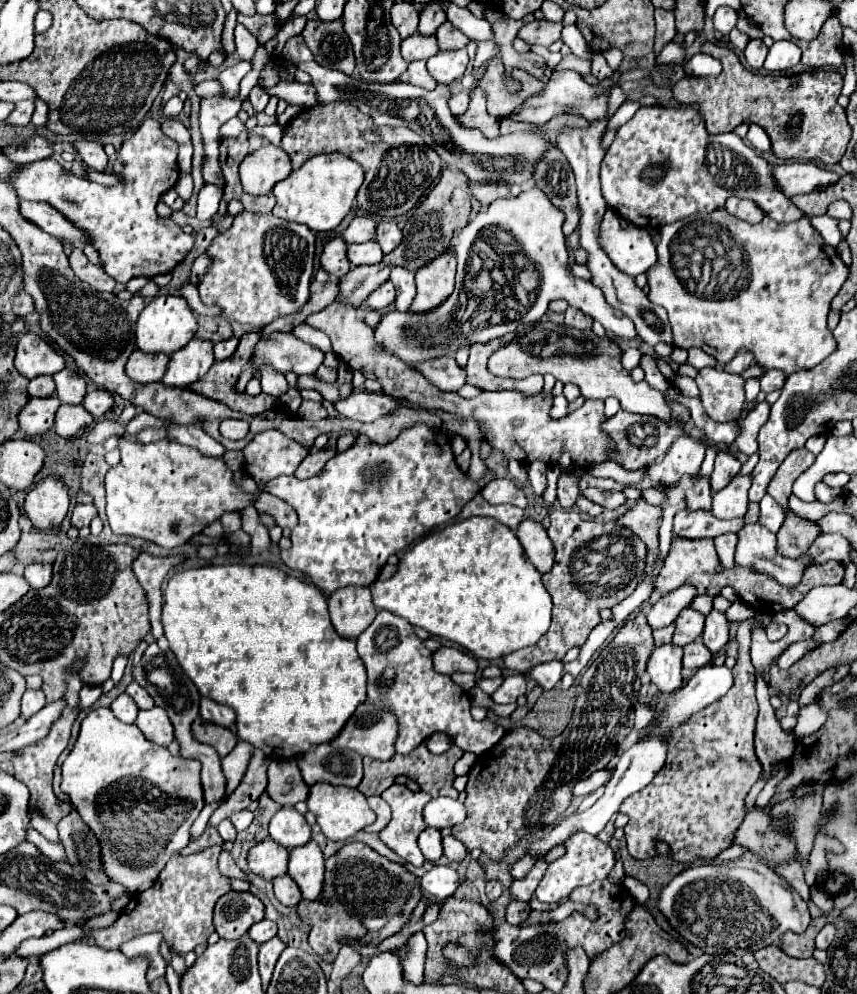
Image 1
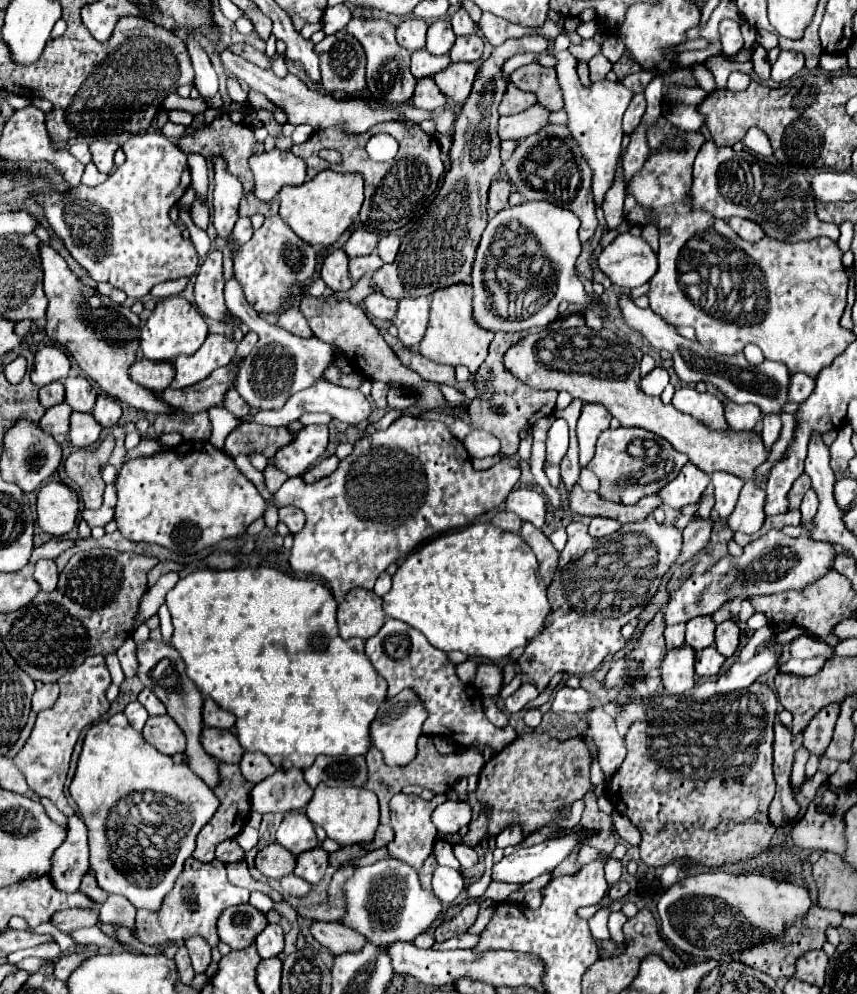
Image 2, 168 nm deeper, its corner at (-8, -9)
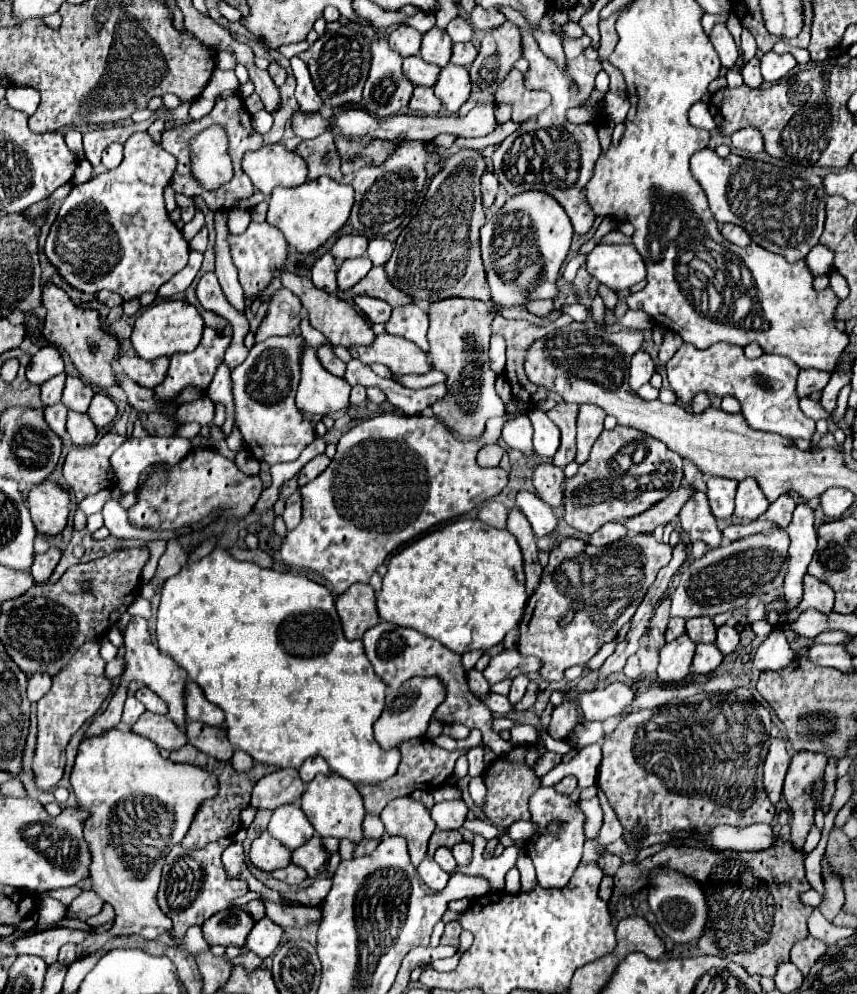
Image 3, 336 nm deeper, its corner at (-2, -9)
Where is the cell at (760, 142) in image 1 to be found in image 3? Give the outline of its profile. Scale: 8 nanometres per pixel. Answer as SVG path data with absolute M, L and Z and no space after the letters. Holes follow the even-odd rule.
M741 129L741 131L735 131L731 135L731 141L733 141L733 147L735 149L743 149L743 151L747 151L751 155L763 151L761 131L757 131L757 129Z

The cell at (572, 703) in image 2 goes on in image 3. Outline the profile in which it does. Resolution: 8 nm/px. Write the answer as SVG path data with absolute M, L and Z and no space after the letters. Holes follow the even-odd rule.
M609 683L593 691L583 691L579 695L579 707L587 721L605 721L609 717L621 715L635 699L635 691L627 683Z

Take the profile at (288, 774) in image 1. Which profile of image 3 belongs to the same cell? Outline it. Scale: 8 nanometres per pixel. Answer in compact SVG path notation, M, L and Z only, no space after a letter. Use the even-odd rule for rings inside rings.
M281 769L271 775L265 775L253 787L251 807L255 809L277 809L287 803L301 799L305 783L297 775L297 769Z

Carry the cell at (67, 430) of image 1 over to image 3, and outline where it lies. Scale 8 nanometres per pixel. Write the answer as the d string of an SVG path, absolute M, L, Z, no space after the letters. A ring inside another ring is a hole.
M69 411L67 415L67 431L75 445L91 445L97 439L97 427L89 419L87 413Z

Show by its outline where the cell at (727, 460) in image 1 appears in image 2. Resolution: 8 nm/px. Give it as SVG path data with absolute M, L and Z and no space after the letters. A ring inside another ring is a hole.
M715 471L711 475L711 483L715 487L715 511L721 519L725 519L727 515L731 515L735 503L737 503L737 497L739 497L739 491L743 487L743 479L735 477L735 475L729 475L725 471Z

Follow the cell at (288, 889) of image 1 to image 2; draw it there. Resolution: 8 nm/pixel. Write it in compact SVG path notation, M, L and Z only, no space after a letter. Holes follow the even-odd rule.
M287 875L281 879L281 887L285 893L289 893L291 897L305 897L311 891L311 885L295 875Z

